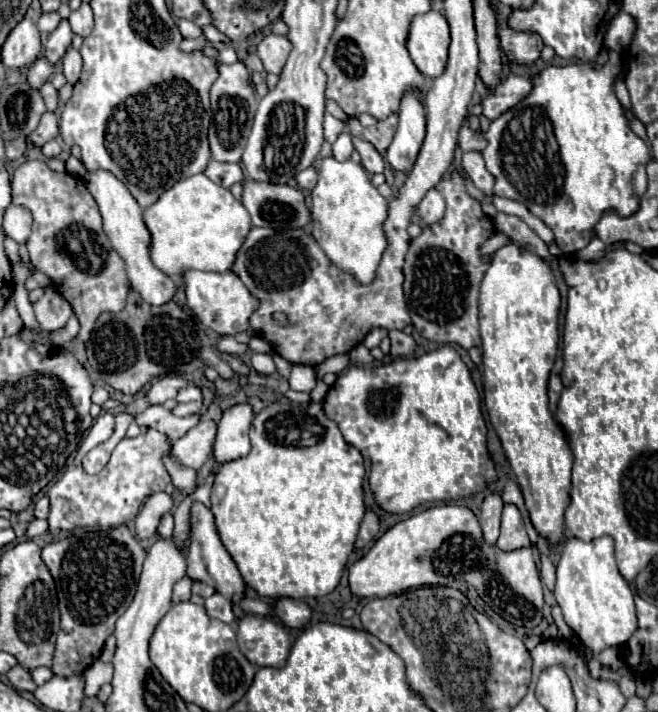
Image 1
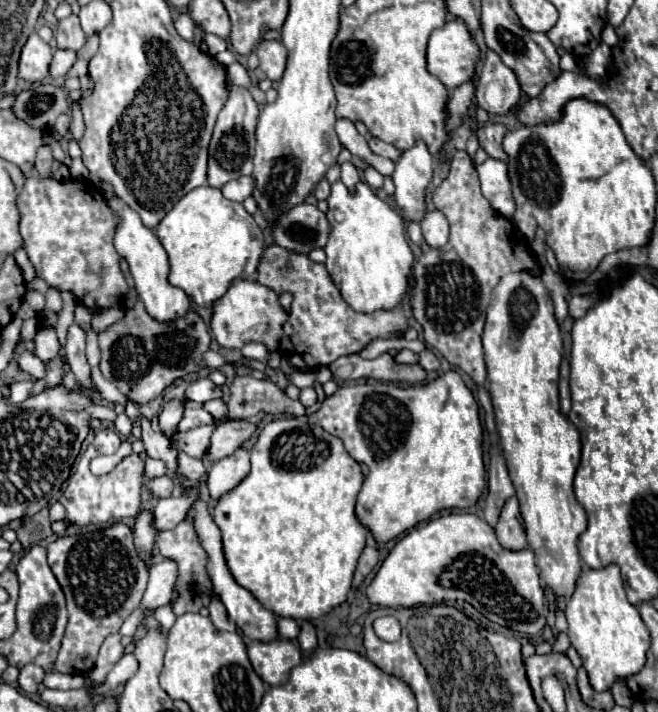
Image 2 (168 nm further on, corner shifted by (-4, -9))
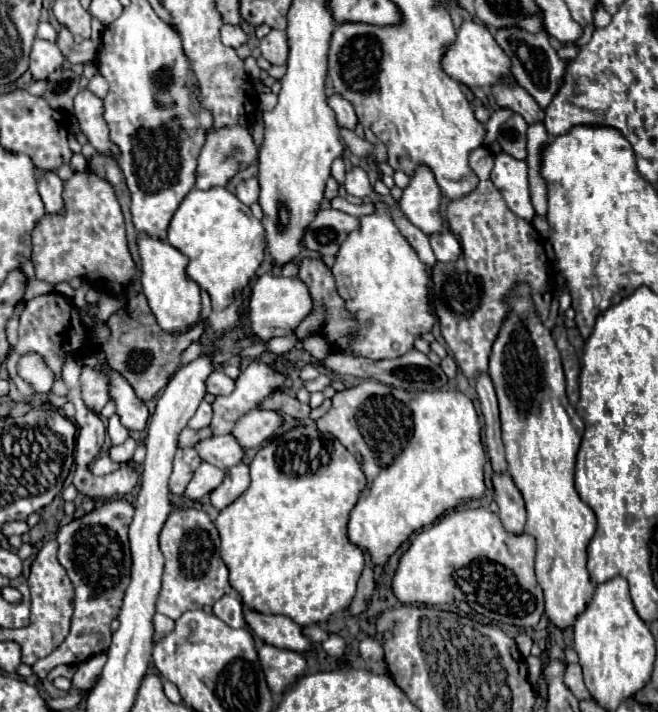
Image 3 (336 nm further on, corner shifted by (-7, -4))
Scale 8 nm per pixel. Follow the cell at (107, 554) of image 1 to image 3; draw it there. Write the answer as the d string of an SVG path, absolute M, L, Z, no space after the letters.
M118 498L102 506L96 506L92 512L60 528L58 560L66 568L76 590L74 616L72 616L72 628L66 640L50 656L38 660L32 666L38 678L46 678L46 674L58 664L78 666L90 656L108 650L110 636L112 636L110 622L118 616L124 590L130 582L132 560L128 550L128 526L132 522L132 514L134 514L132 504L124 498Z

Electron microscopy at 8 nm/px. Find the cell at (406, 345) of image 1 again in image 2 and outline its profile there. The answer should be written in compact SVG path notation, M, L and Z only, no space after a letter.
M423 349L421 353L419 353L419 361L417 361L425 371L437 371L439 369L439 361L437 361L437 357L429 351L429 349Z

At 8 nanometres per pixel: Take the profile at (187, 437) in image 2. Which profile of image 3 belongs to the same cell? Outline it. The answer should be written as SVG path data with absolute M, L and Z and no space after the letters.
M230 434L200 440L196 444L196 452L204 462L210 462L218 468L232 468L244 460L244 448Z

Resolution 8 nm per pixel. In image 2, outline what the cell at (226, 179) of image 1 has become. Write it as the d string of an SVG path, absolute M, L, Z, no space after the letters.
M241 177L225 183L225 187L221 187L221 193L231 201L243 201L251 195L253 187L255 187L255 181L251 177Z

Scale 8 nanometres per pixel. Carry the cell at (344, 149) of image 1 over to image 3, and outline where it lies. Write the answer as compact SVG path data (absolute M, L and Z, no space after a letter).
M352 168L350 172L346 172L344 188L350 196L356 196L356 198L366 198L372 194L372 186L370 186L368 176L362 168Z

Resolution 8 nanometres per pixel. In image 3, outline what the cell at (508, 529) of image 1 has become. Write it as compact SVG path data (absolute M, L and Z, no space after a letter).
M492 474L492 484L494 484L494 500L500 506L500 520L504 528L512 534L522 534L524 524L526 524L526 510L524 510L524 500L516 484L512 482L510 474Z

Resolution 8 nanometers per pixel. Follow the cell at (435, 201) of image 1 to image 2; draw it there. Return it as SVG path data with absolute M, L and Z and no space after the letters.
M439 209L425 213L421 219L421 229L429 247L443 247L449 241L449 223Z

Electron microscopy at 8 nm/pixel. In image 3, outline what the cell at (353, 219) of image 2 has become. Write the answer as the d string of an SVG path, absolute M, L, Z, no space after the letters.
M376 202L374 214L360 216L360 224L362 224L362 228L352 232L346 238L346 242L340 246L336 264L332 266L336 290L346 304L346 310L358 322L358 326L356 326L358 330L354 334L346 334L346 336L338 338L336 348L338 348L338 352L360 356L360 358L370 358L370 360L398 358L398 356L414 350L414 340L420 338L424 332L430 332L436 322L436 316L430 314L430 302L428 302L430 276L426 272L426 266L420 262L420 258L408 244L408 240L394 226L388 206L384 202Z

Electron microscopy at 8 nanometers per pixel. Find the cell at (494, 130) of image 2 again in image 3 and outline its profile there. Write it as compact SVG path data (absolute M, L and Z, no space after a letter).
M512 114L498 134L502 150L518 160L526 160L526 130L528 124L524 122L524 118L520 114Z

